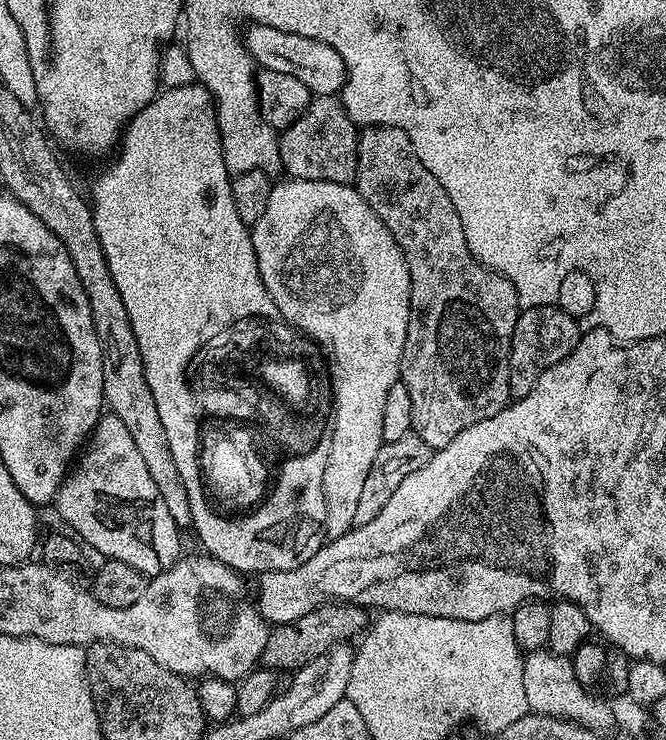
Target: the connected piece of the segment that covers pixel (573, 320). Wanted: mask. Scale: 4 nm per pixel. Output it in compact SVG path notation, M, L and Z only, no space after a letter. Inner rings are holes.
M555 304L534 306L521 311L516 320L512 335L512 353L508 359L508 391L519 398L534 390L534 382L542 378L550 366L562 362L574 350L582 335L581 321L575 316L566 314Z

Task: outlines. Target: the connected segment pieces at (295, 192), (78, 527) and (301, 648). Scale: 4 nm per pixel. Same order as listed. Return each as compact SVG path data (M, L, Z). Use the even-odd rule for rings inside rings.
M284 178L284 181L273 183L270 198L266 202L266 210L256 224L251 225L254 254L258 258L258 270L262 274L262 282L274 298L274 306L284 316L284 319L298 332L303 332L309 340L318 345L319 351L326 357L326 367L332 381L332 441L330 454L326 462L326 470L322 474L322 494L326 502L325 533L329 537L345 536L350 529L356 527L354 514L358 510L358 501L366 482L366 474L370 474L370 466L374 466L374 458L378 458L378 450L385 444L382 438L382 413L386 403L386 393L390 386L400 380L400 359L406 342L406 330L410 318L410 270L406 266L406 258L394 242L394 234L386 230L382 218L370 210L370 206L362 198L362 194L352 184L339 184L338 182L318 182L317 180L293 180Z
M111 414L101 415L82 455L64 477L64 487L58 490L54 501L55 508L61 516L59 519L74 526L74 530L90 546L101 551L105 560L126 562L126 566L134 566L134 570L144 576L151 578L165 572L181 559L181 529L177 528L174 518L170 518L170 510L166 510L166 502L162 502L162 494L158 494L158 486L154 486L154 478L150 478L150 470L146 470L146 462L142 454L138 454L134 438L130 438L130 430L126 430L122 418Z
M325 602L319 604L310 614L302 614L302 618L294 618L294 622L275 625L266 638L266 646L260 655L267 667L277 669L297 669L304 664L314 662L326 650L341 642L351 641L351 636L359 637L369 627L370 616L359 604L343 602Z

